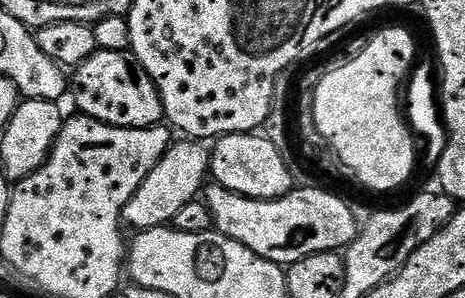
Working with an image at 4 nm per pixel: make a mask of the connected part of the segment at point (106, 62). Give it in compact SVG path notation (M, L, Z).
M101 49L75 66L73 73L76 74L70 77L70 97L72 93L72 101L83 116L123 129L148 129L165 120L156 84L134 64L127 52Z

